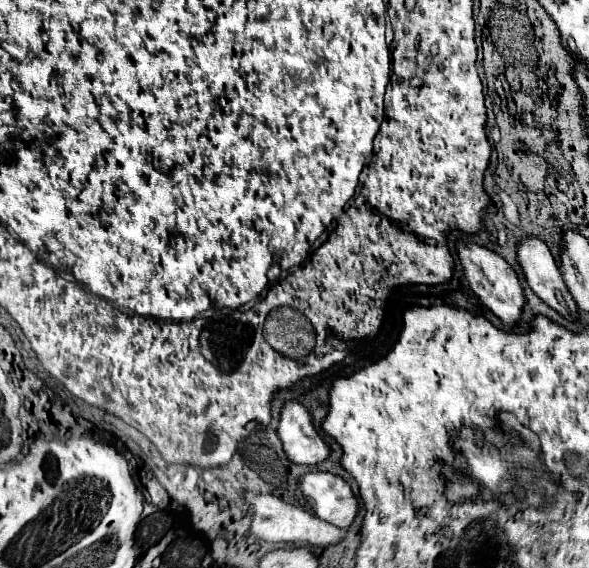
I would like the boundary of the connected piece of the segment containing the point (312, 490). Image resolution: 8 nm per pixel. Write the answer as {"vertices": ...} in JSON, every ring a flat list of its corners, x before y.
{"vertices":[[307,472,299,478,299,490,311,510,337,528,347,528,357,516,357,498,339,476,329,472]]}

